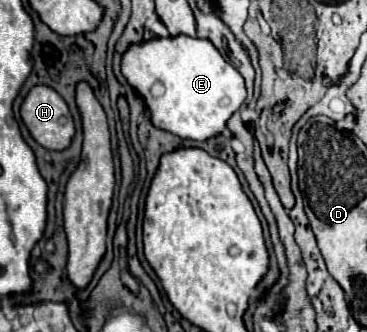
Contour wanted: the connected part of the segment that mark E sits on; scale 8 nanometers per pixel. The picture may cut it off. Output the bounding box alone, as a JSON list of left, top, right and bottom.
[121,35,245,141]

